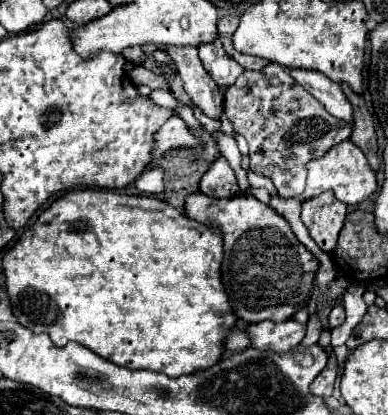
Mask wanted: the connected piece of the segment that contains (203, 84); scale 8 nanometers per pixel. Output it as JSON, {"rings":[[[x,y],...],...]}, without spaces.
{"rings":[[[167,47],[165,53],[175,61],[177,73],[191,97],[191,103],[201,107],[205,115],[219,119],[223,95],[209,73],[205,73],[205,67],[197,55],[197,47]]]}

